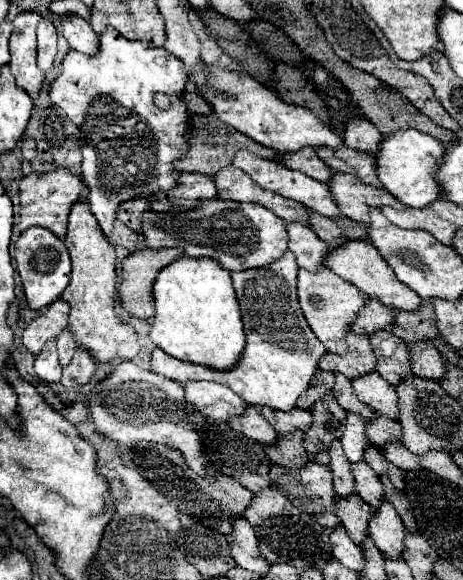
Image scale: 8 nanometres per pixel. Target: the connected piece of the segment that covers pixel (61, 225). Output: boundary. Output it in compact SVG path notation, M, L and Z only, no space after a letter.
M57 169L57 171L51 171L51 173L29 173L21 179L21 185L19 185L19 195L21 195L21 221L19 221L19 229L25 231L27 227L45 227L49 231L53 231L59 239L65 237L65 231L67 231L67 217L71 213L71 207L77 203L77 201L85 201L85 195L87 189L85 189L85 183L65 171L65 169Z

